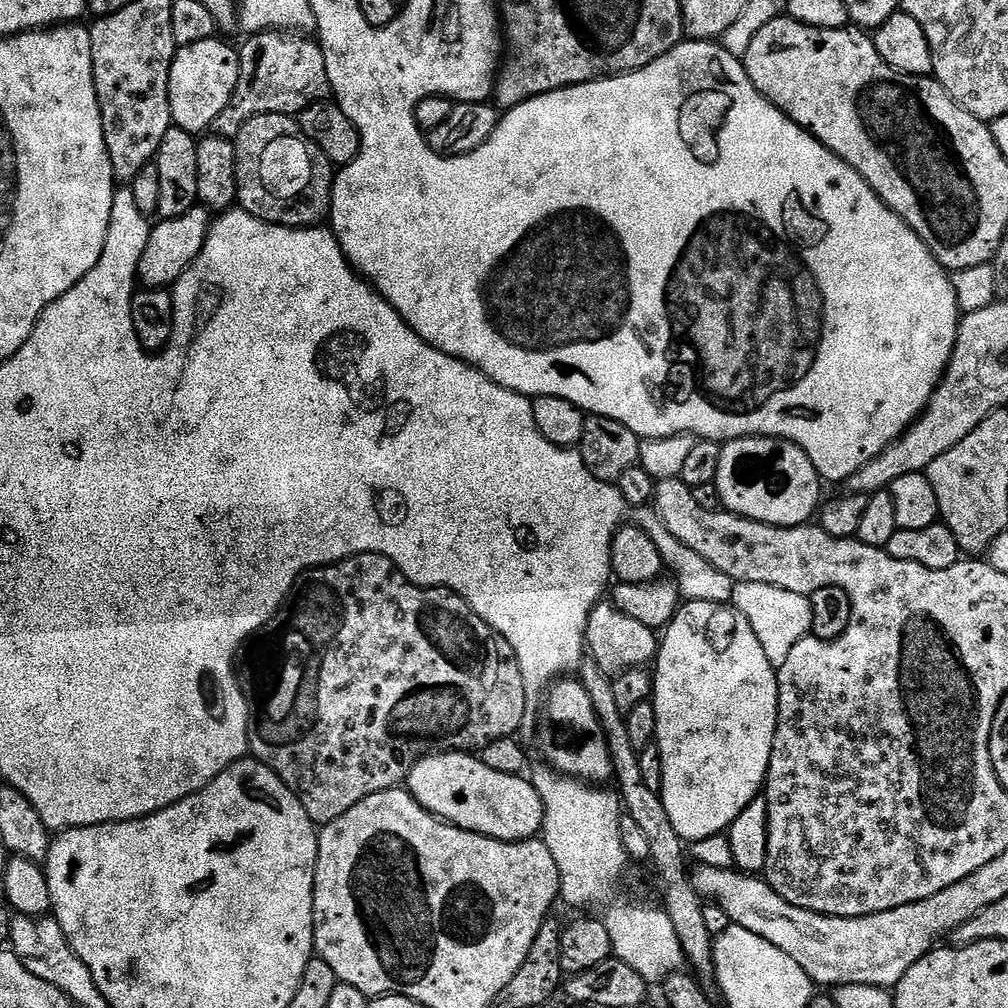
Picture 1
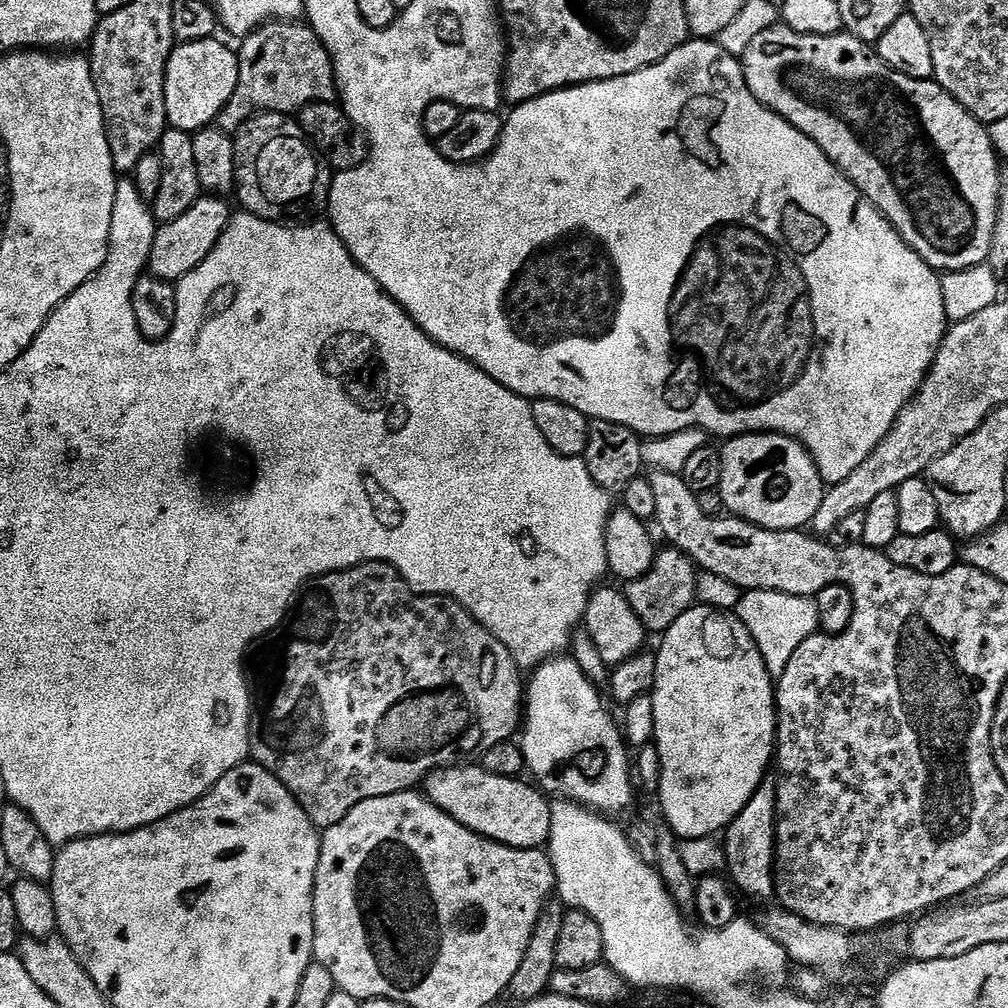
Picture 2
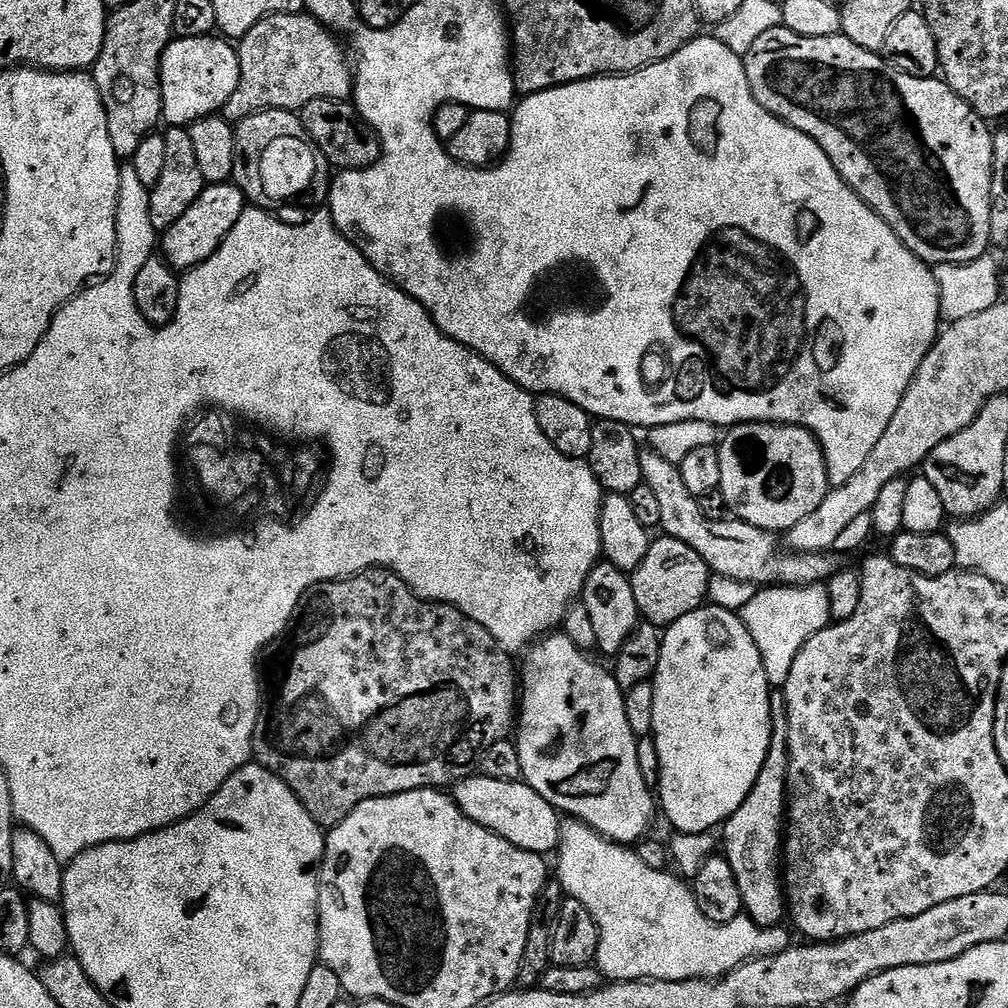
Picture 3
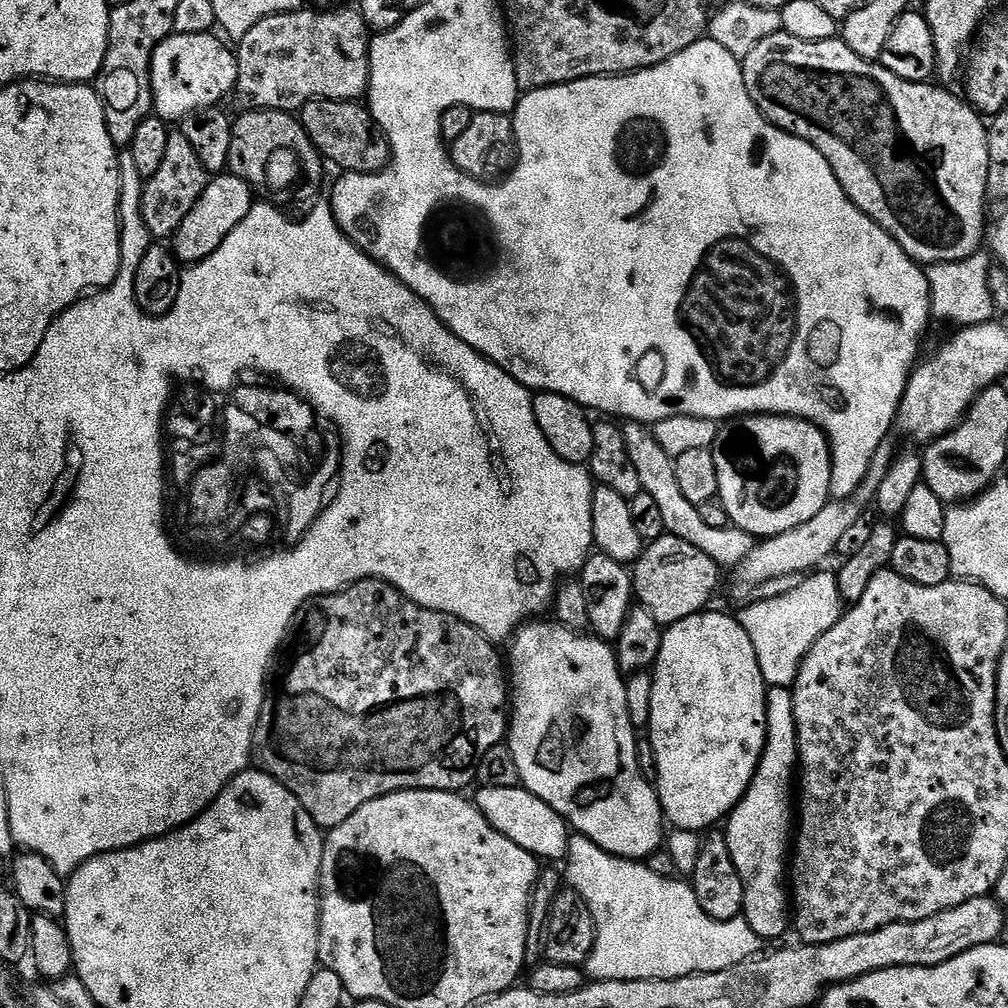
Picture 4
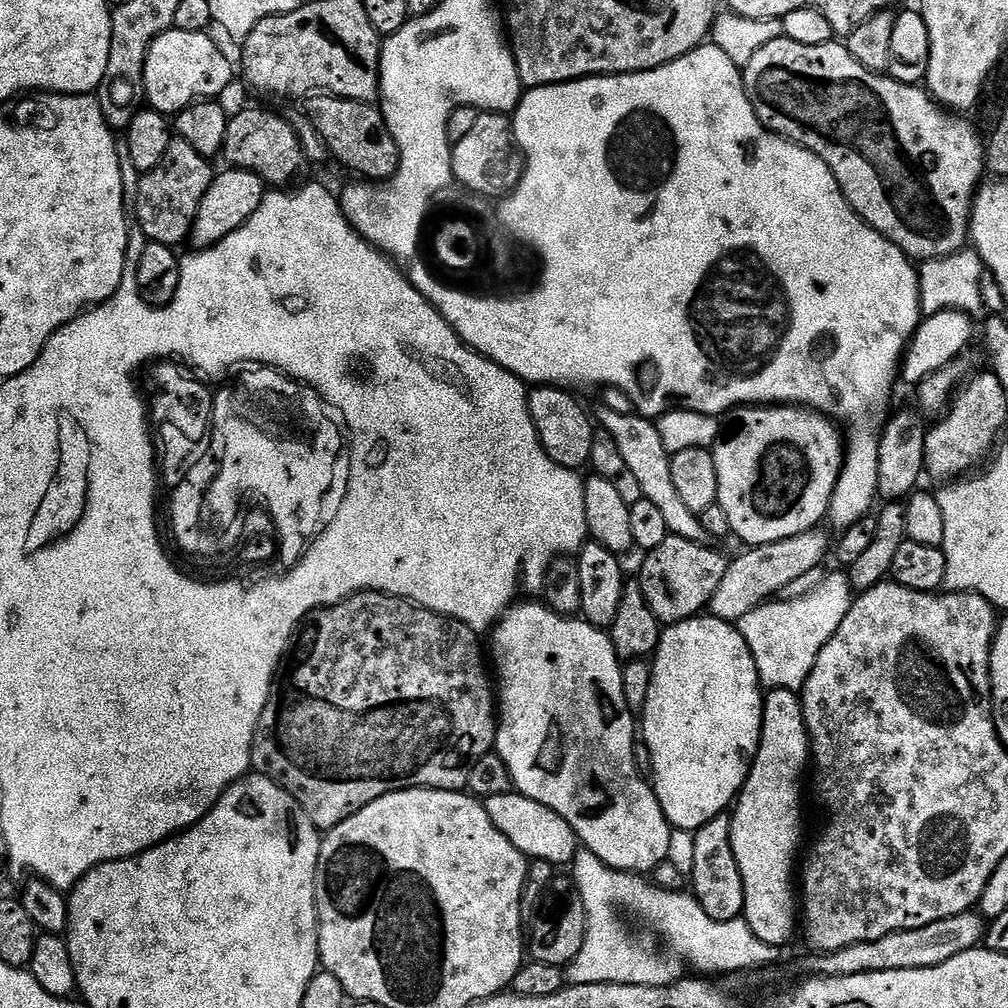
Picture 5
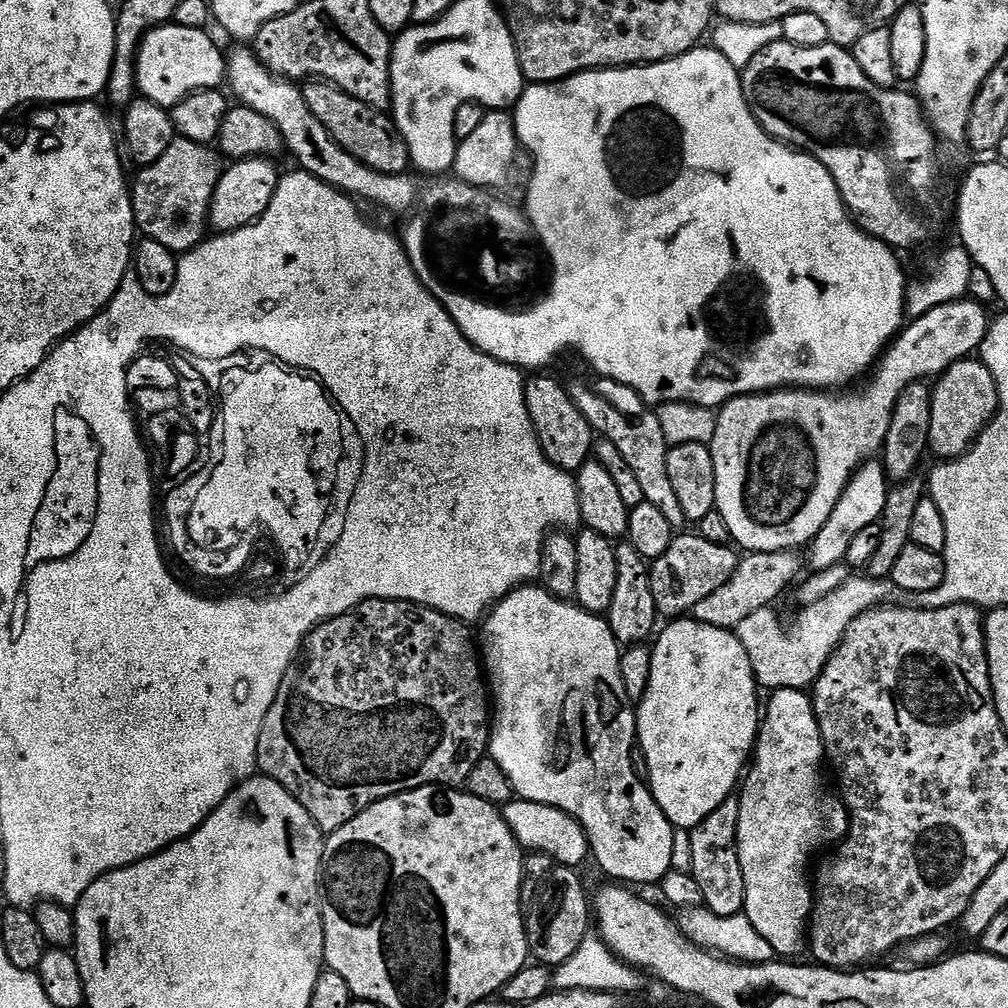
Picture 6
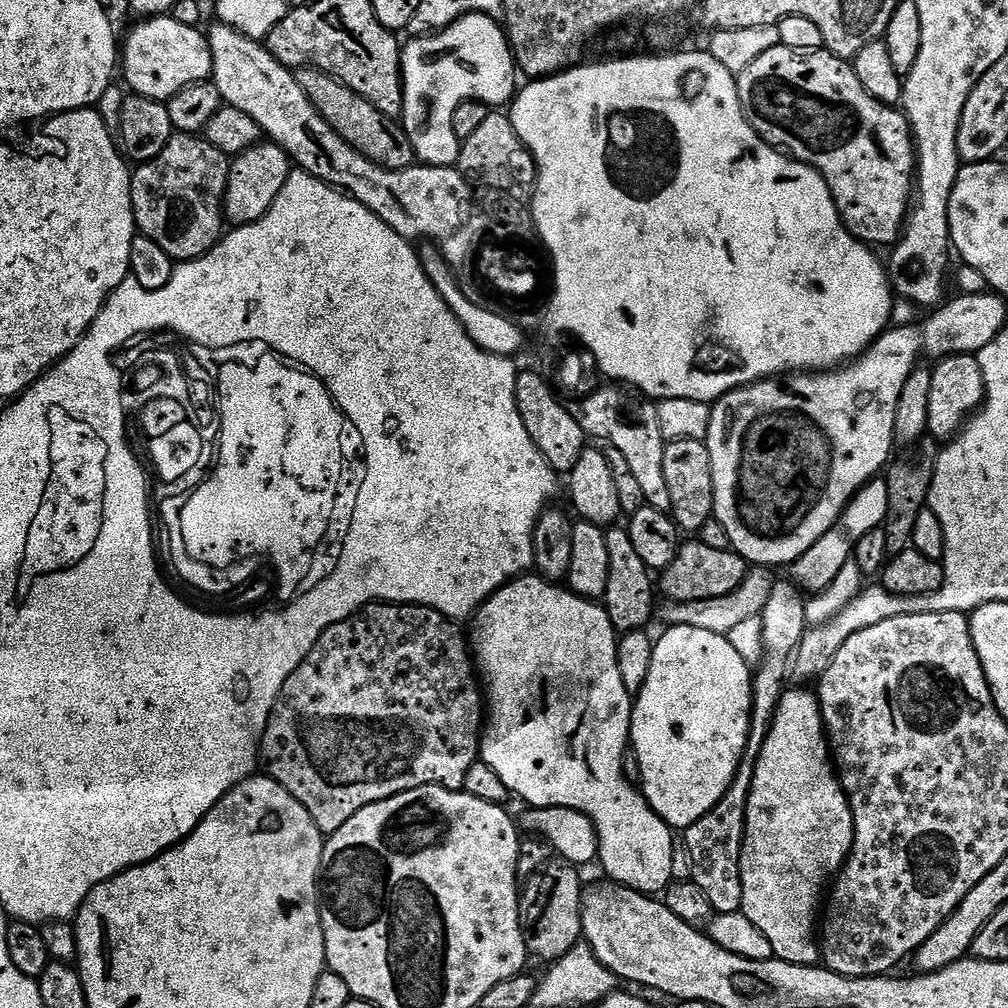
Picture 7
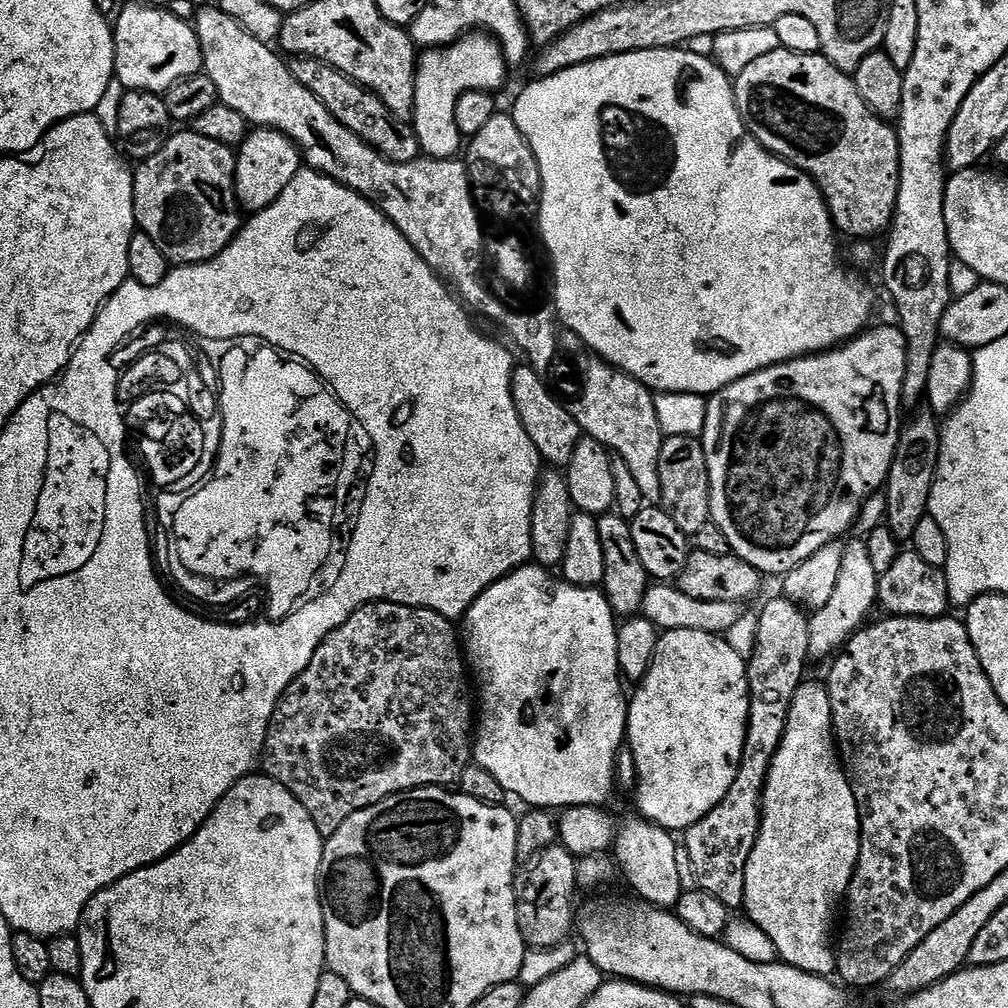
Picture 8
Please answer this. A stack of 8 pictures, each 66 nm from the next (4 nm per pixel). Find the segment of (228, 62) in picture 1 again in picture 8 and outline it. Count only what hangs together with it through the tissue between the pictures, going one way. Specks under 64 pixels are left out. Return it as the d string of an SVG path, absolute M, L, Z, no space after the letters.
M128 4L123 8L124 5L114 20L115 79L121 84L121 89L163 94L179 80L201 75L204 55L195 27L189 21L174 18L171 10L164 9L163 12L144 4Z

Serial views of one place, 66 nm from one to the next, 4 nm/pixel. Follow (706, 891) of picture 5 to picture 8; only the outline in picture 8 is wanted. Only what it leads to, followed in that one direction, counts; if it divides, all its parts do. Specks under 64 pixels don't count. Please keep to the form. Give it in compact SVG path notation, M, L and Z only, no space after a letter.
M777 594L773 600L768 600L764 604L764 609L759 609L758 615L758 634L754 642L754 650L751 656L747 657L748 665L748 701L750 702L750 710L748 711L748 733L746 734L746 742L744 743L744 753L742 754L742 762L738 766L738 774L734 777L734 786L730 786L730 790L726 790L726 798L722 798L722 802L718 802L718 806L714 806L714 810L710 810L710 814L706 814L706 818L702 818L698 822L694 822L694 826L690 826L683 833L682 845L689 851L690 864L694 868L697 885L706 890L710 894L714 894L714 898L718 898L718 902L722 902L722 906L726 906L729 910L740 910L744 906L744 895L746 894L746 862L750 862L750 850L754 850L754 842L758 838L758 830L760 829L760 799L764 797L764 787L766 786L766 778L770 770L770 762L772 755L778 750L778 746L782 742L782 734L786 730L786 718L790 714L790 702L794 698L794 690L798 690L798 686L803 684L806 679L804 673L804 660L809 659L808 651L810 650L810 630L808 629L809 617L806 615L805 609L800 605L788 599L783 594Z

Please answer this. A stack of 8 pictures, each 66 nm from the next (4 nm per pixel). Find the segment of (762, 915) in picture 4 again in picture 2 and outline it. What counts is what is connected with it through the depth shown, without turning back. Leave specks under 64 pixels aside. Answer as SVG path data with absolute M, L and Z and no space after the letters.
M765 778L754 798L728 825L722 836L727 875L741 893L756 900L772 900L776 891L776 786Z

